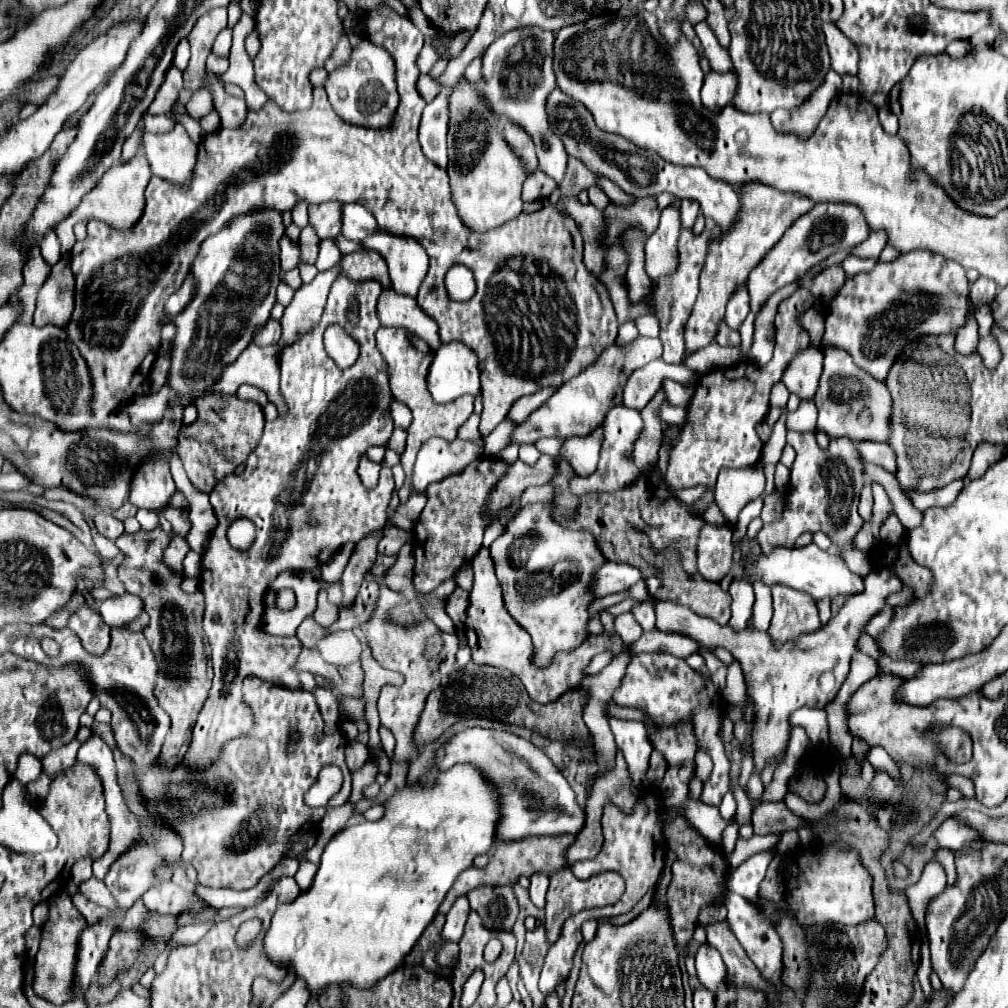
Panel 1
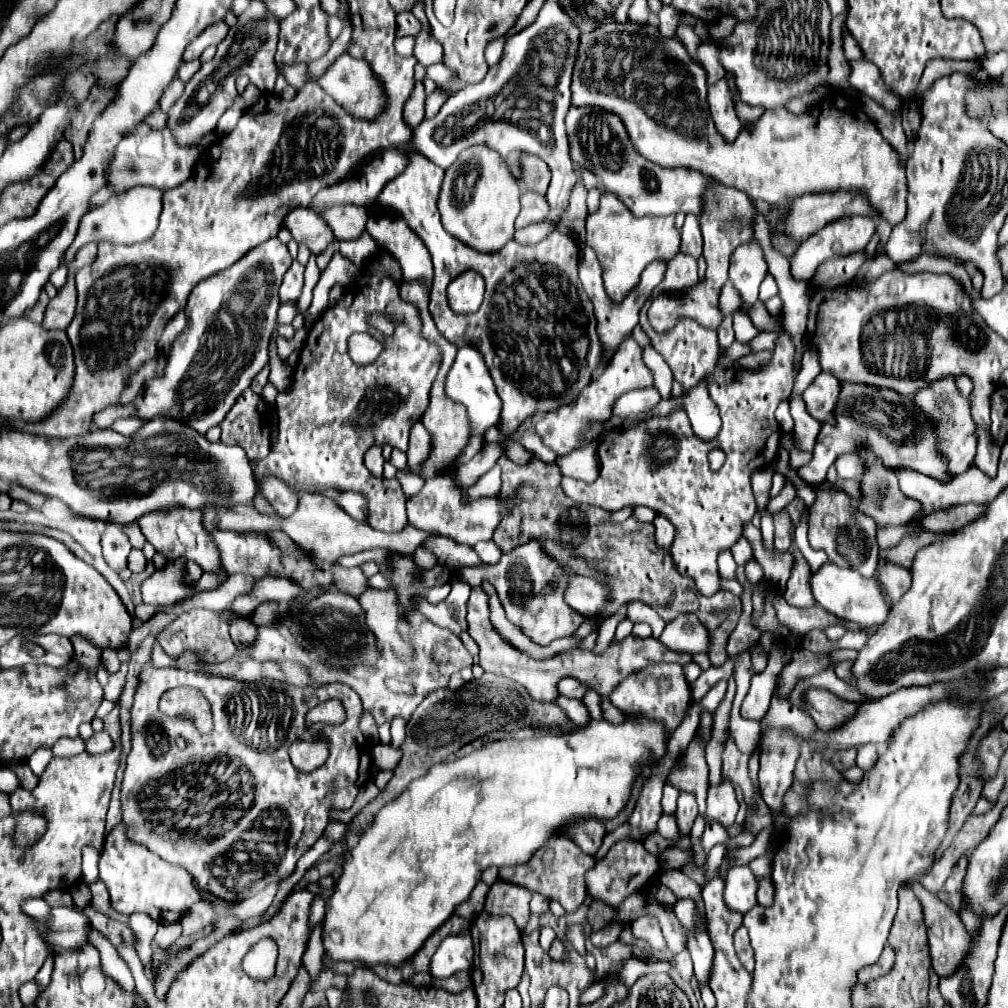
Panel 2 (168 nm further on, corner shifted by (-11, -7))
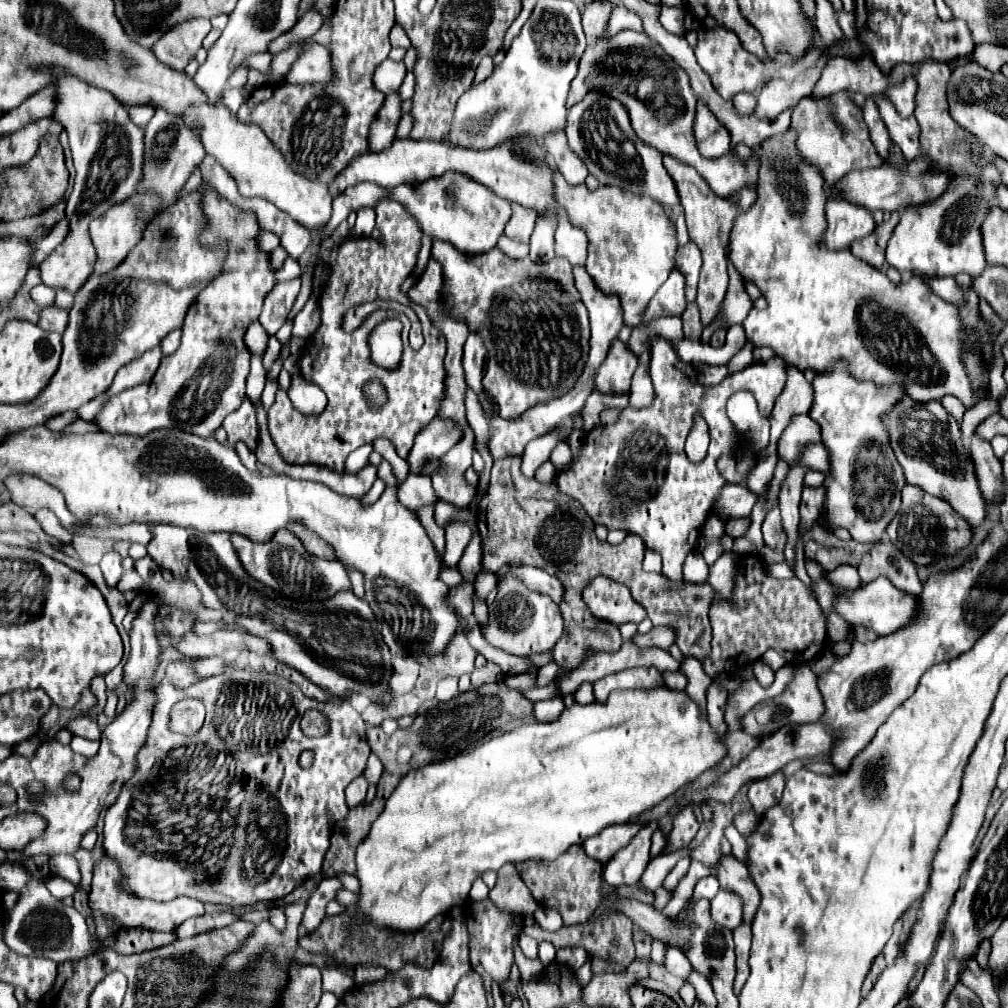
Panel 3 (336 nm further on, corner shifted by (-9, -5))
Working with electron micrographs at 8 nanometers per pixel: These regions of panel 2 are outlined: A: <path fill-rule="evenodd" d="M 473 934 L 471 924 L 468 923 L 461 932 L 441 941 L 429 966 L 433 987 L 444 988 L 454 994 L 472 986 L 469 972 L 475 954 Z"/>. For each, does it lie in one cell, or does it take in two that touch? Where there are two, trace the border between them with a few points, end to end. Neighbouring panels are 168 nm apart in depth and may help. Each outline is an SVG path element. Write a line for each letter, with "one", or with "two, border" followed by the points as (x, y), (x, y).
A: two, border (468, 972), (454, 972), (443, 979), (433, 982)

